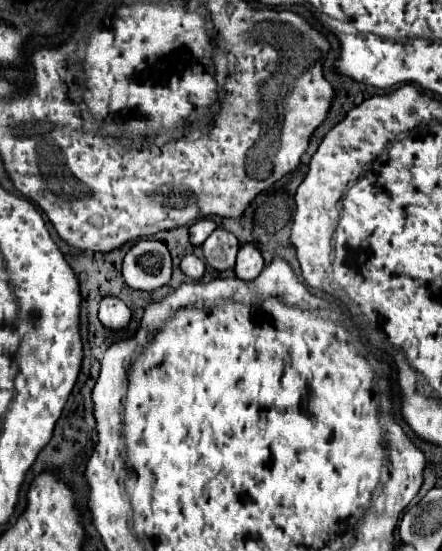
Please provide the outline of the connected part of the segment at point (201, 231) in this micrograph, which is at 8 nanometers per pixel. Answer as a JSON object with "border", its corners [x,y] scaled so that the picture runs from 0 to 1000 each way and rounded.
{"border":[[[450,397],[428,412],[428,426],[432,426],[432,441],[437,445],[455,445],[482,419],[491,416],[486,401],[477,397]]]}

